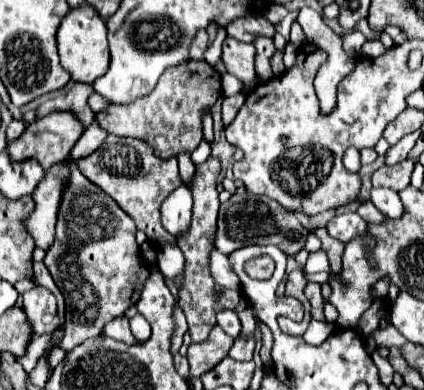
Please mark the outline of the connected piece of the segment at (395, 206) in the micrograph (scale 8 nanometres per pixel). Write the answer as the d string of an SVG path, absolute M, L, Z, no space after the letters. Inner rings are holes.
M373 188L371 202L377 208L387 208L387 214L403 214L403 204L401 204L399 194L389 188Z

